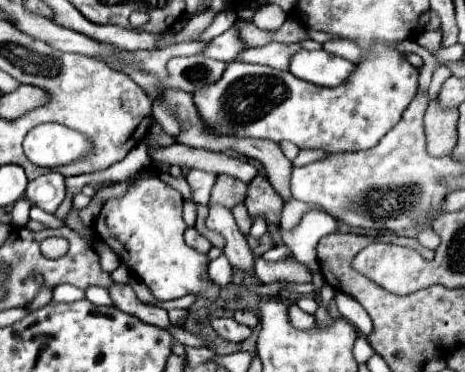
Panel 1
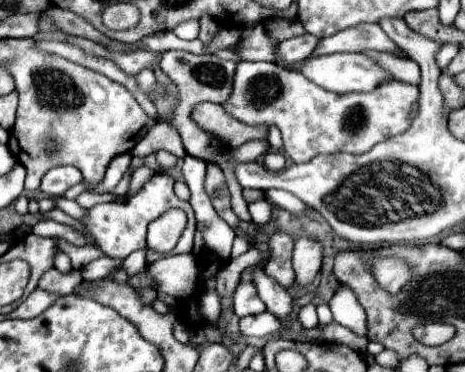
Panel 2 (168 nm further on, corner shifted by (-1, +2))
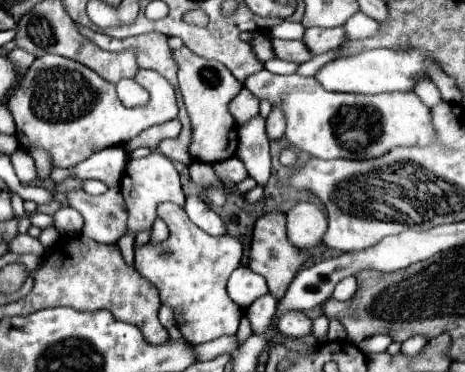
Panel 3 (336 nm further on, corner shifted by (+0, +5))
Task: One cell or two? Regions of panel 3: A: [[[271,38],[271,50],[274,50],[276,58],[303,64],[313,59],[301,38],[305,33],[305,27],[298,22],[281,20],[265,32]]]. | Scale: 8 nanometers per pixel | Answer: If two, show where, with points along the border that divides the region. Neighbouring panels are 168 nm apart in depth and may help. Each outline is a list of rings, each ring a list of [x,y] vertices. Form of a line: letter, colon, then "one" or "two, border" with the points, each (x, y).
A: two, border (271, 38), (279, 37), (300, 40)

